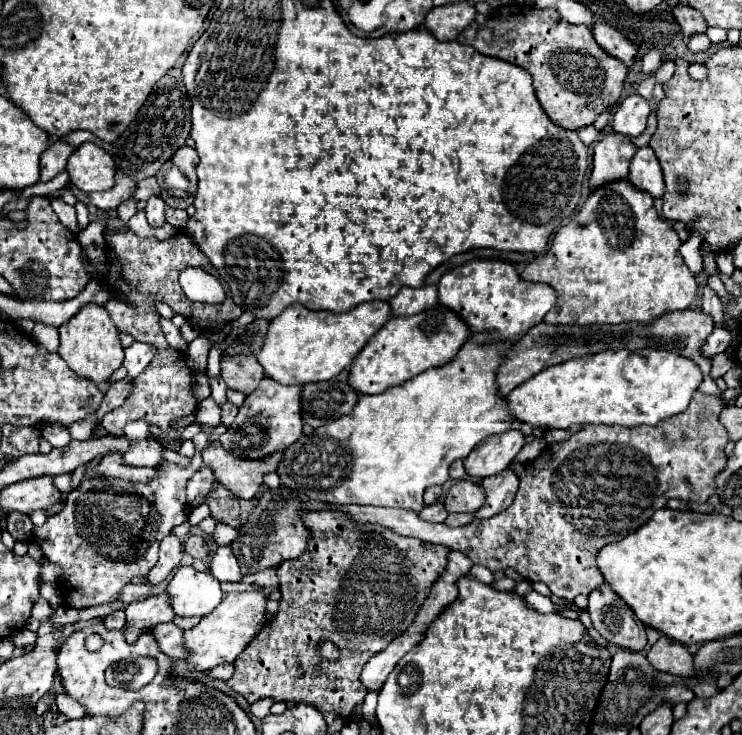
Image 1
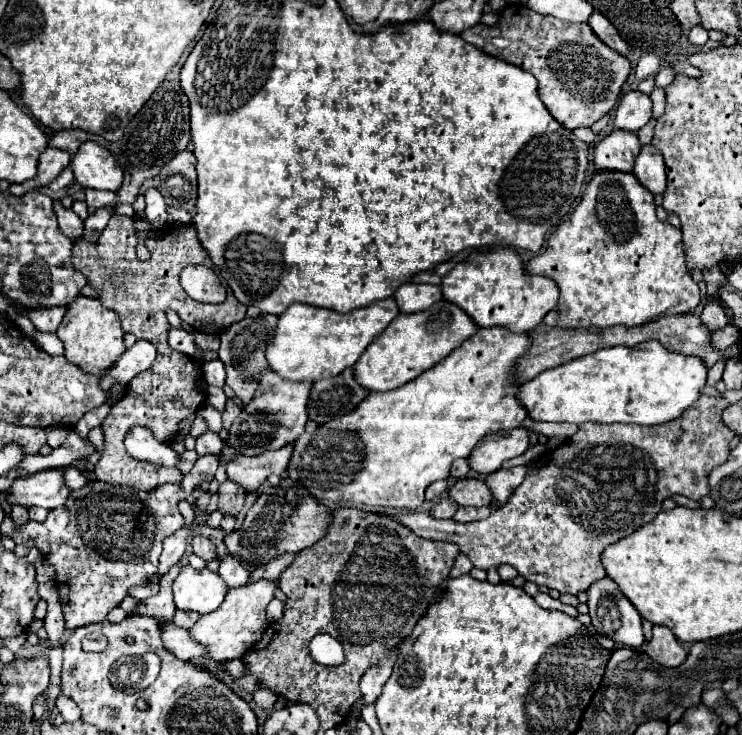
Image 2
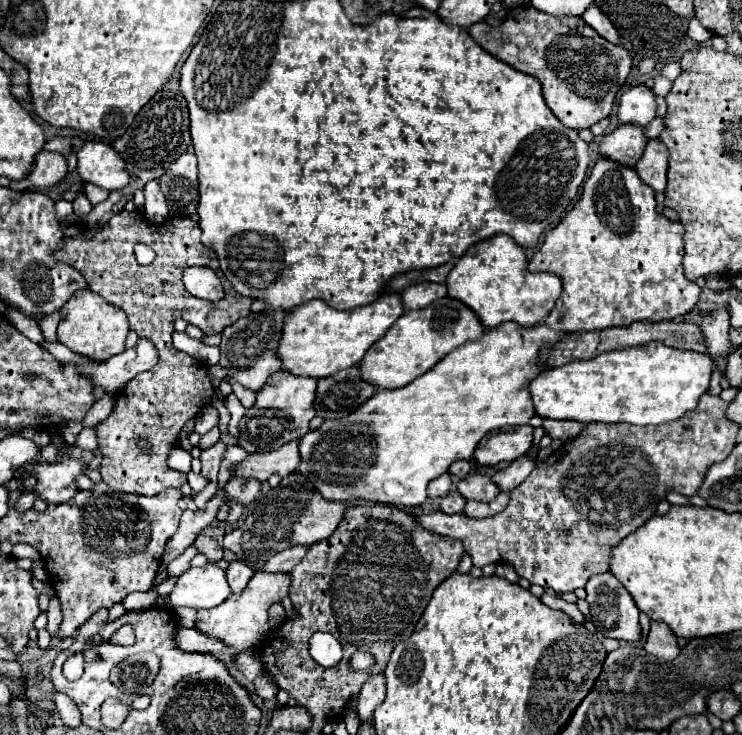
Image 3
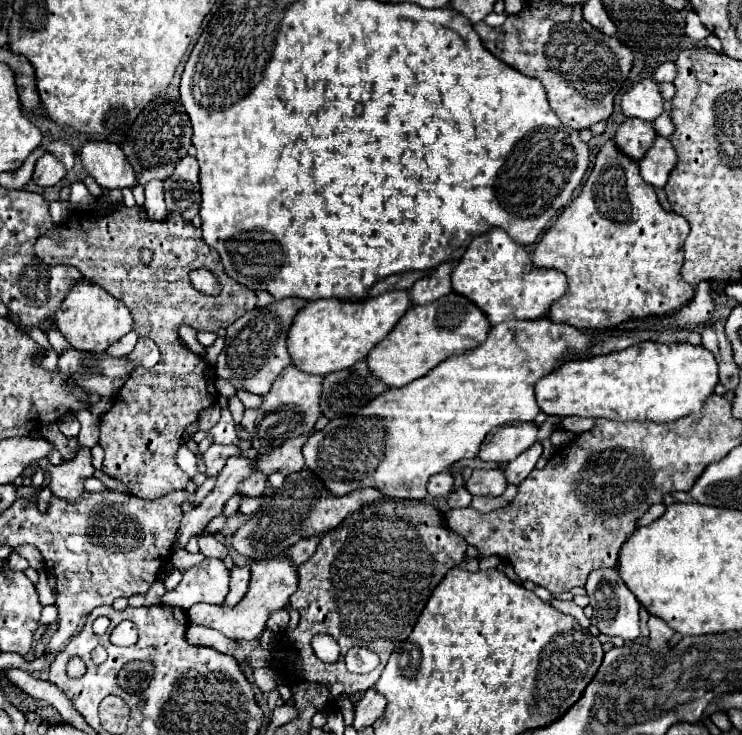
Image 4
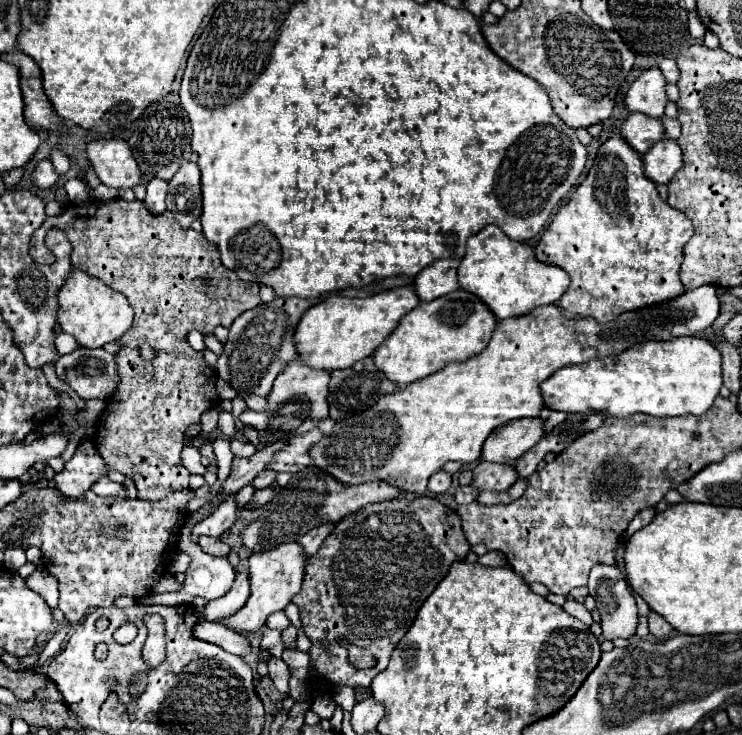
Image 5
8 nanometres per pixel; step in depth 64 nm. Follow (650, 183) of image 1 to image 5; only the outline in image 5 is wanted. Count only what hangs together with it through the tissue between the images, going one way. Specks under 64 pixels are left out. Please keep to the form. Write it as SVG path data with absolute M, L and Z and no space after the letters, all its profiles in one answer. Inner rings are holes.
M664 138L658 144L654 144L644 158L644 172L650 180L656 184L666 184L672 180L672 176L682 168L682 148L676 140Z

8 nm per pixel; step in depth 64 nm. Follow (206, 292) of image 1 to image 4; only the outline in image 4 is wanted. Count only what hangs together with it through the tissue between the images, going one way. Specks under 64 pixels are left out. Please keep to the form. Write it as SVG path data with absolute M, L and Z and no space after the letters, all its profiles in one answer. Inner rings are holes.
M204 268L192 272L190 280L192 280L194 288L200 290L200 292L204 292L204 294L218 294L218 292L220 292L218 280L216 280L208 270L204 270Z

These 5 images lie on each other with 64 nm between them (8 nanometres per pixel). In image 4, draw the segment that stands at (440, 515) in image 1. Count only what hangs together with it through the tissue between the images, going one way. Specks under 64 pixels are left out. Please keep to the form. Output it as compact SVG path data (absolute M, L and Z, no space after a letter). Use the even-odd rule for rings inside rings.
M464 486L456 488L456 490L450 494L450 498L448 498L450 508L462 508L462 506L468 506L470 502L472 502L472 494L470 494Z

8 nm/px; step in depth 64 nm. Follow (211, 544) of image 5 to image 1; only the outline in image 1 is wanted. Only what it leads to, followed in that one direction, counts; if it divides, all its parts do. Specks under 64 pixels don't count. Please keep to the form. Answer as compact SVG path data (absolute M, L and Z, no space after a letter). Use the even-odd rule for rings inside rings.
M190 536L186 540L186 552L192 556L192 558L200 558L200 560L206 560L210 556L210 550L208 550L208 544L202 536Z

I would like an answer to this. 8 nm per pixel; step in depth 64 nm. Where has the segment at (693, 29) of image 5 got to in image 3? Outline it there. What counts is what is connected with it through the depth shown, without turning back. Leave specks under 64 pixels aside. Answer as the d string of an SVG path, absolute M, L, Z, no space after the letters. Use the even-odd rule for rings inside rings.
M692 16L692 18L688 20L688 36L690 36L692 40L696 40L696 42L706 42L706 40L712 38L712 34L700 24L700 20L698 20L696 16Z

